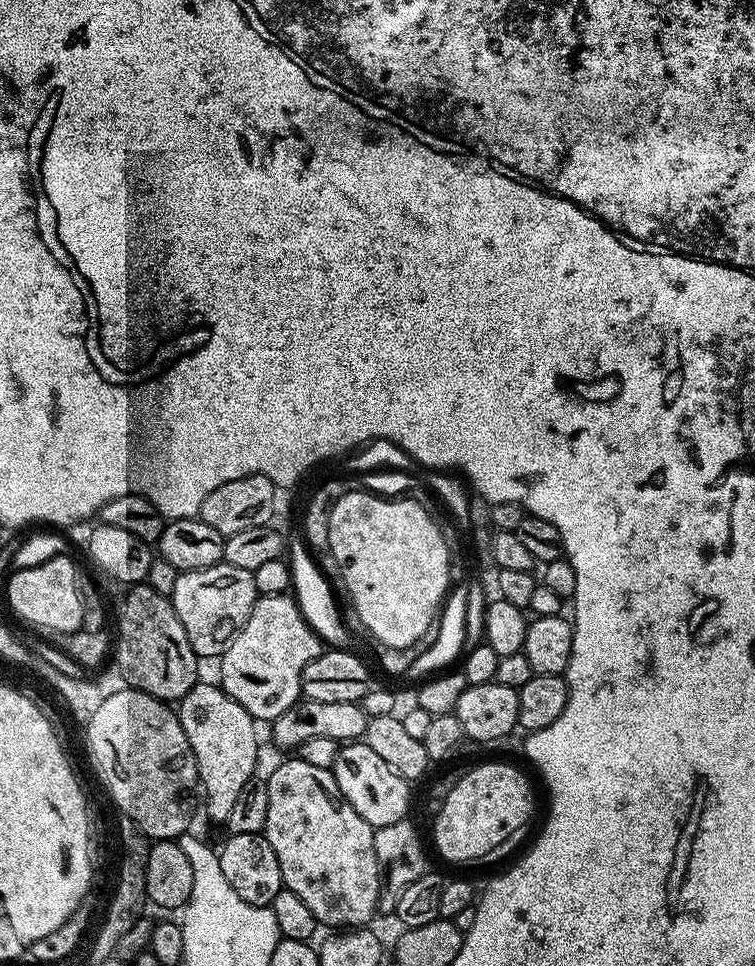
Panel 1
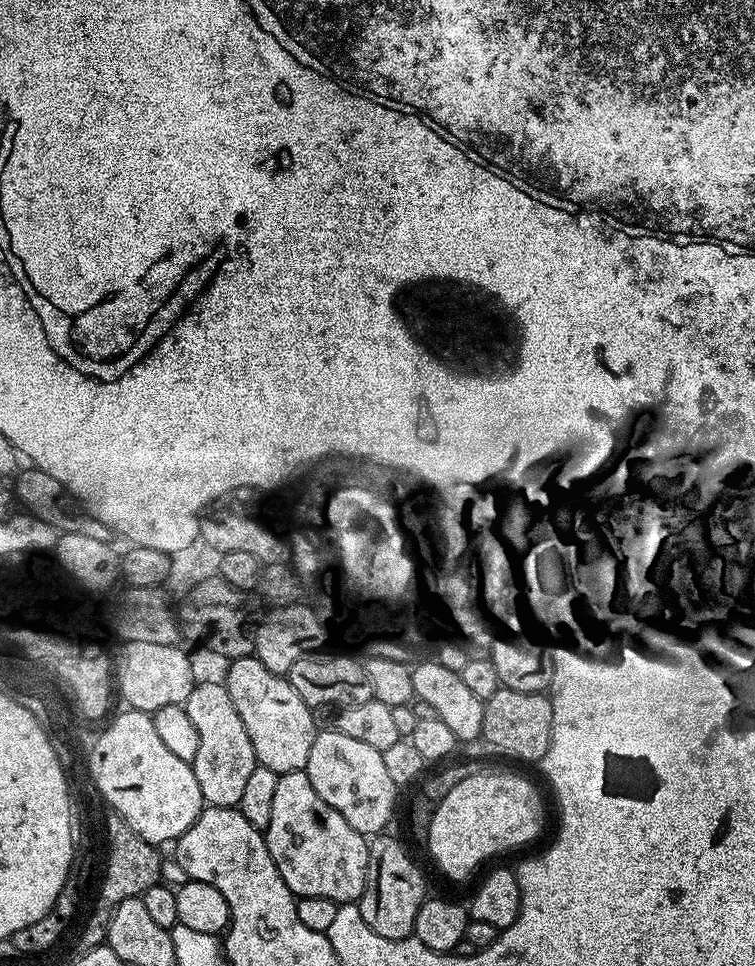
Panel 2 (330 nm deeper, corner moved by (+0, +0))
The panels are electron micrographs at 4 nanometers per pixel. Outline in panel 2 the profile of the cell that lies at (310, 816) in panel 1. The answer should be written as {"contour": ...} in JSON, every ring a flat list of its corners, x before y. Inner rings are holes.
{"contour":[[307,771,279,773,266,839,270,858,293,896,330,898,339,905,359,901,368,869,369,841,334,806,318,798]]}

